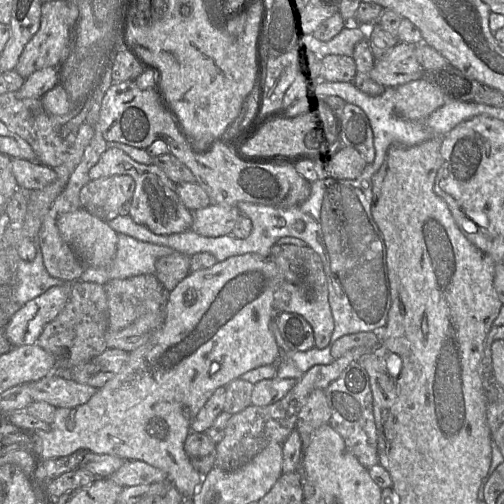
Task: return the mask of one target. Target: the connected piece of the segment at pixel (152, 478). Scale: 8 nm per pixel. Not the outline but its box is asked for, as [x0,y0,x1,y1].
[109,460,168,487]

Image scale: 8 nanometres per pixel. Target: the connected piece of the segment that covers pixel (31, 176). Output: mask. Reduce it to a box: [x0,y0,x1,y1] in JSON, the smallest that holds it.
[11,158,56,190]

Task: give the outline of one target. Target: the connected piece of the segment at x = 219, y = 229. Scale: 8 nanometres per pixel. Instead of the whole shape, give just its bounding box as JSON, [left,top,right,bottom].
[191,206,241,237]

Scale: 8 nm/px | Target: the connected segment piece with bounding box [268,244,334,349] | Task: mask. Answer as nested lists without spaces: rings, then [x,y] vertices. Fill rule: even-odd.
[[[274,244],[268,259],[278,269],[278,287],[274,292],[275,316],[280,312],[297,313],[311,325],[314,333],[314,347],[328,346],[334,329],[334,320],[328,301],[328,286],[323,265],[318,254],[309,246]]]

